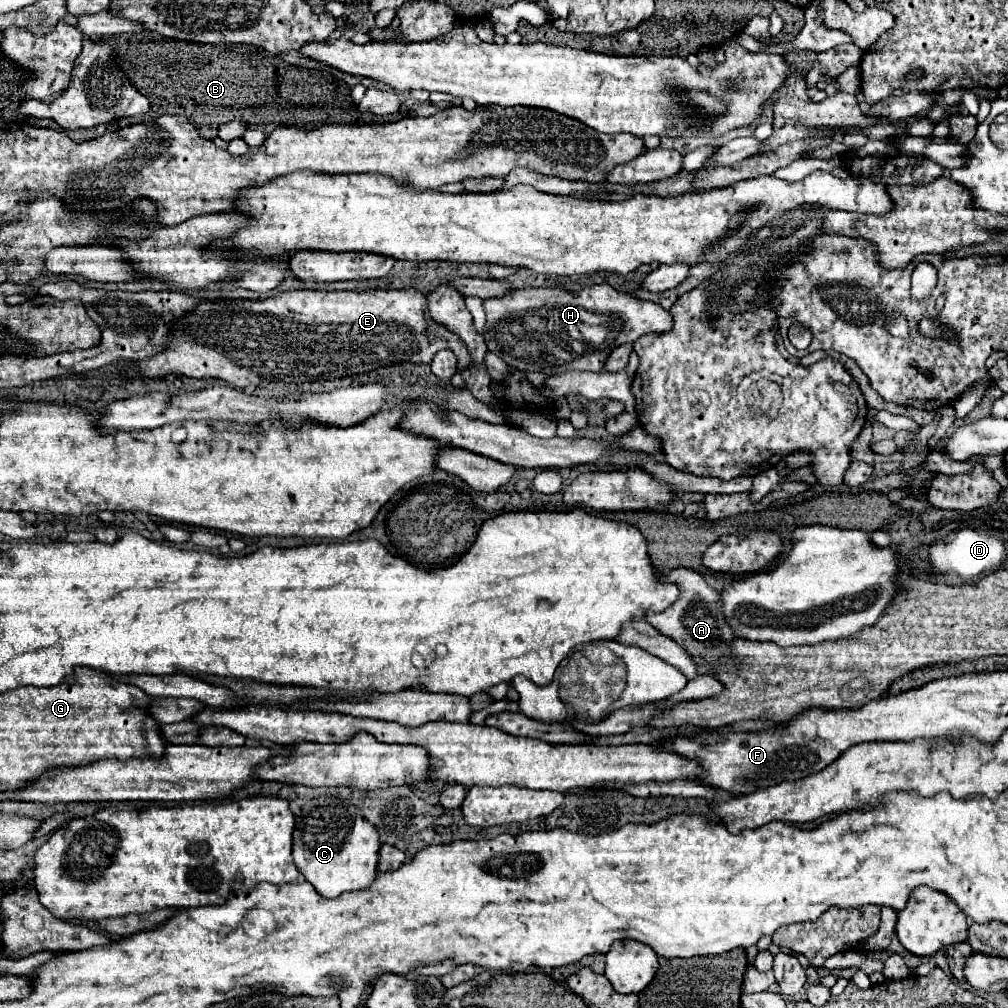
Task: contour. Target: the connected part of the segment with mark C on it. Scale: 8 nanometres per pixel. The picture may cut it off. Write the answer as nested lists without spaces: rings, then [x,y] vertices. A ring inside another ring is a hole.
[[[328,791],[316,795],[310,801],[306,801],[306,805],[302,805],[302,811],[296,817],[292,833],[292,857],[298,871],[322,897],[338,897],[346,891],[368,887],[378,873],[376,869],[378,851],[380,851],[380,841],[378,833],[374,831],[374,825],[362,817],[360,809],[348,797],[340,797],[340,791]]]

